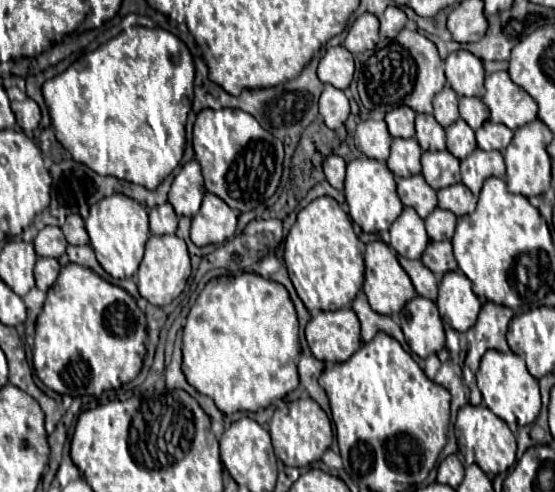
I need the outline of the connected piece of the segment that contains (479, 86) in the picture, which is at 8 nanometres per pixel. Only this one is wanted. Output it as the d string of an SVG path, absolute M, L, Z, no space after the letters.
M461 49L445 59L445 75L459 97L483 97L485 71L481 59Z

